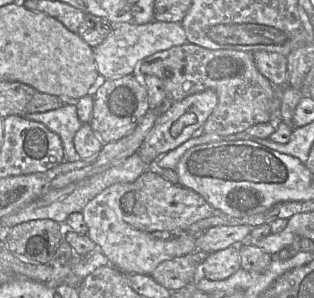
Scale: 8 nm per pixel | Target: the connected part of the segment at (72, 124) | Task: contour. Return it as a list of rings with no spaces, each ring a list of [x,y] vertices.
[[[67,103],[62,107],[43,112],[25,114],[29,120],[40,122],[52,132],[59,135],[64,149],[64,162],[76,162],[81,160],[74,145],[74,136],[83,123],[77,114],[75,103]]]

